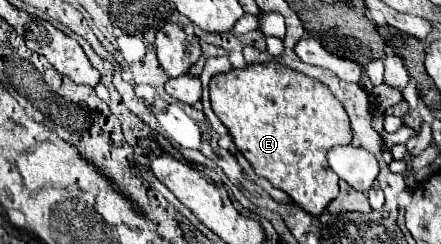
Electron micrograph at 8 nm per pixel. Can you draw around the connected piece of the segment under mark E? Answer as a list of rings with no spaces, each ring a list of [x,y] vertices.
[[[270,61],[214,75],[210,79],[210,101],[256,175],[286,191],[306,213],[320,215],[338,195],[338,177],[330,171],[326,153],[334,145],[348,145],[352,129],[348,113],[328,87]]]

